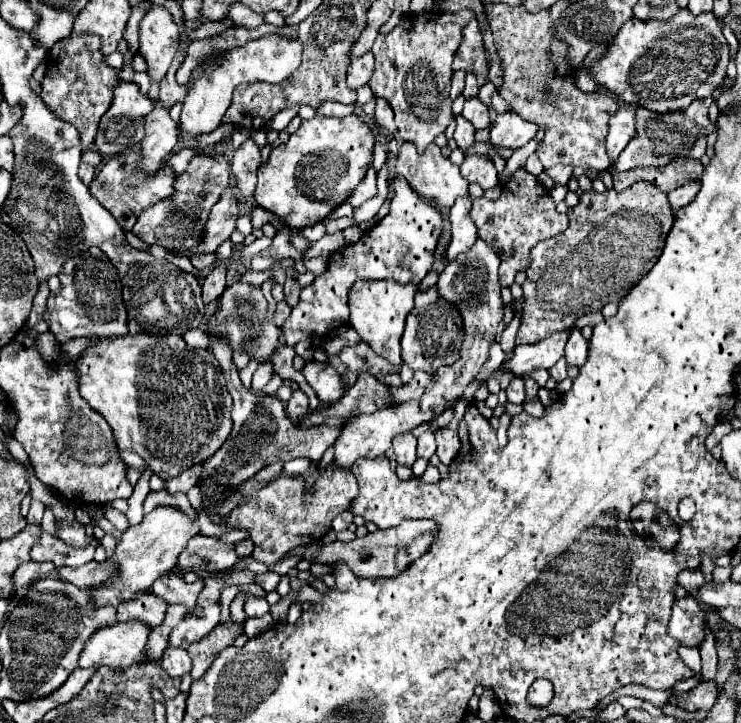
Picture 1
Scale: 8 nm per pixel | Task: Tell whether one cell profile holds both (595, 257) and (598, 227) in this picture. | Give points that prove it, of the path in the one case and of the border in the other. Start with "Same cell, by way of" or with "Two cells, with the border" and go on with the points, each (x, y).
Same cell, by way of (595, 242)

